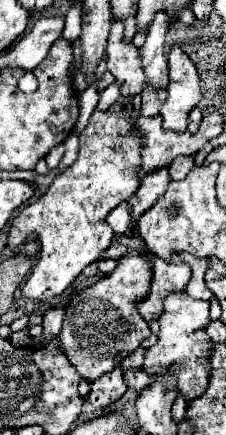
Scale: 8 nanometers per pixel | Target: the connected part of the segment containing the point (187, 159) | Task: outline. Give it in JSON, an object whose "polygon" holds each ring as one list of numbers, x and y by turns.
{"polygon":[[178,156,178,158,174,158,174,162,168,166,170,178,172,178,172,180,182,180,192,168,194,168,194,156]]}

